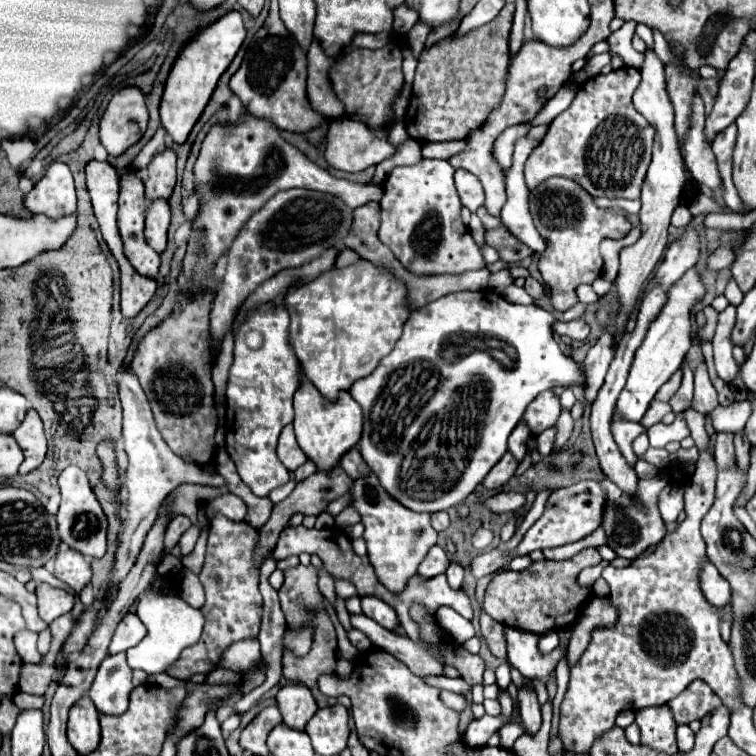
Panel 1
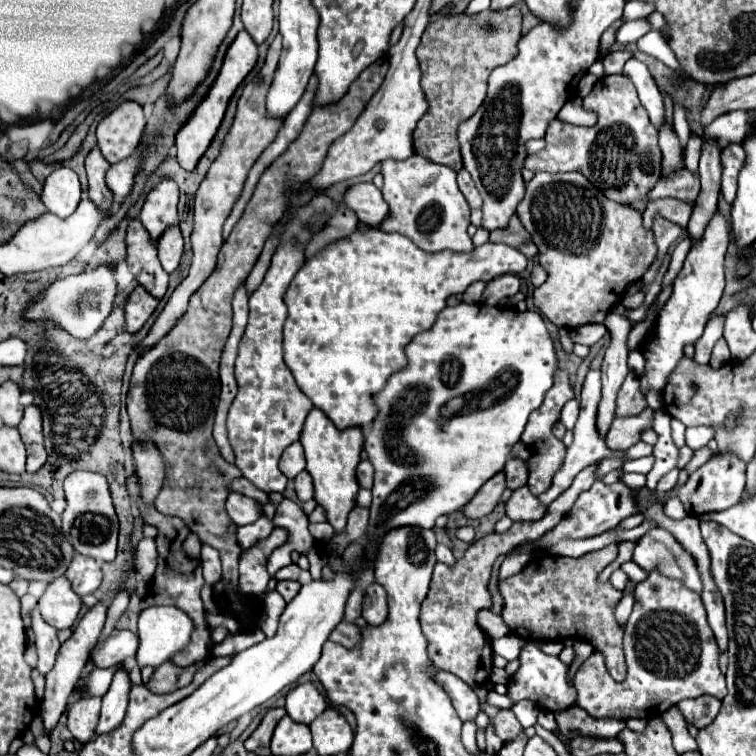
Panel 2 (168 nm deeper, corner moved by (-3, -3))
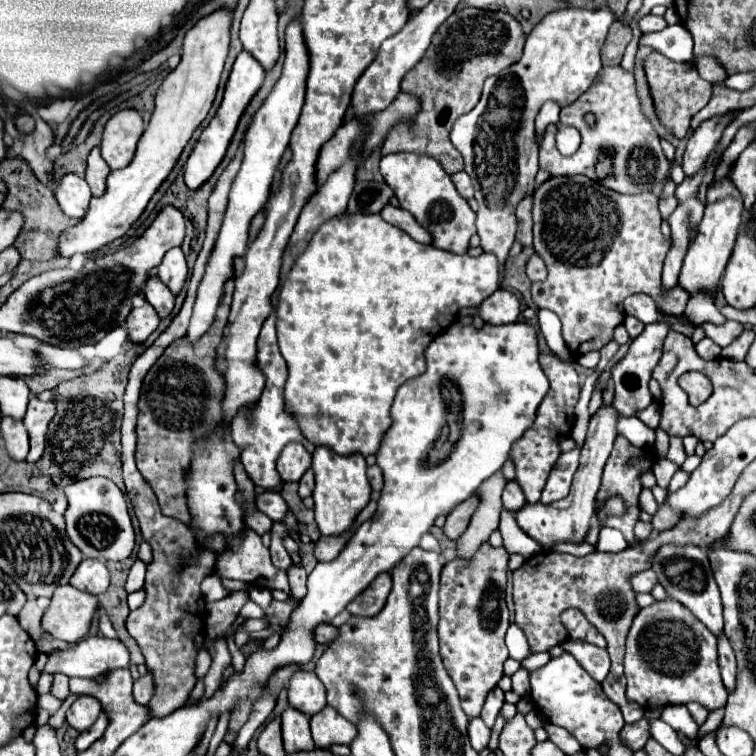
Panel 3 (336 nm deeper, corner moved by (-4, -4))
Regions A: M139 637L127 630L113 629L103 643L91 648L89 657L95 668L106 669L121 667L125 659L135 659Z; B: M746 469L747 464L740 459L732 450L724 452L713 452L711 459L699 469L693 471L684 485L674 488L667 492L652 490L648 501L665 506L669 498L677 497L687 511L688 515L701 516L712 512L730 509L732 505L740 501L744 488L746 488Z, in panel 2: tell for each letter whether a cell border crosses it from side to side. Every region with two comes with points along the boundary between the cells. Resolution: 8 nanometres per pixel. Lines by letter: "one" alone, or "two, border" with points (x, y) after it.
A: one
B: one

